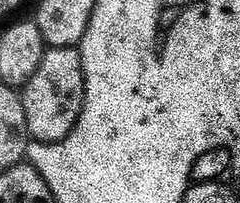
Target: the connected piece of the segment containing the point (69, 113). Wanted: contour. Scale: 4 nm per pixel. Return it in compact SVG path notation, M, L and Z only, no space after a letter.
M53 46L43 51L37 72L22 87L21 97L25 108L28 135L36 142L60 142L73 132L81 116L85 100L85 76L83 56L78 49L70 46Z

